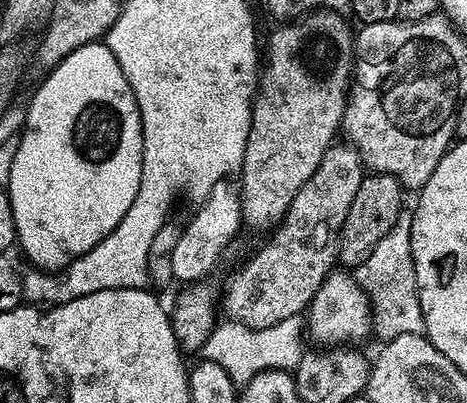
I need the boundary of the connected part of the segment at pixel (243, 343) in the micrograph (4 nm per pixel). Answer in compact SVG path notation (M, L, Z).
M301 314L289 316L272 327L258 329L229 320L215 326L204 348L198 353L203 360L219 364L234 383L242 387L265 370L295 371L306 352L306 347L302 345L305 335L305 320Z

